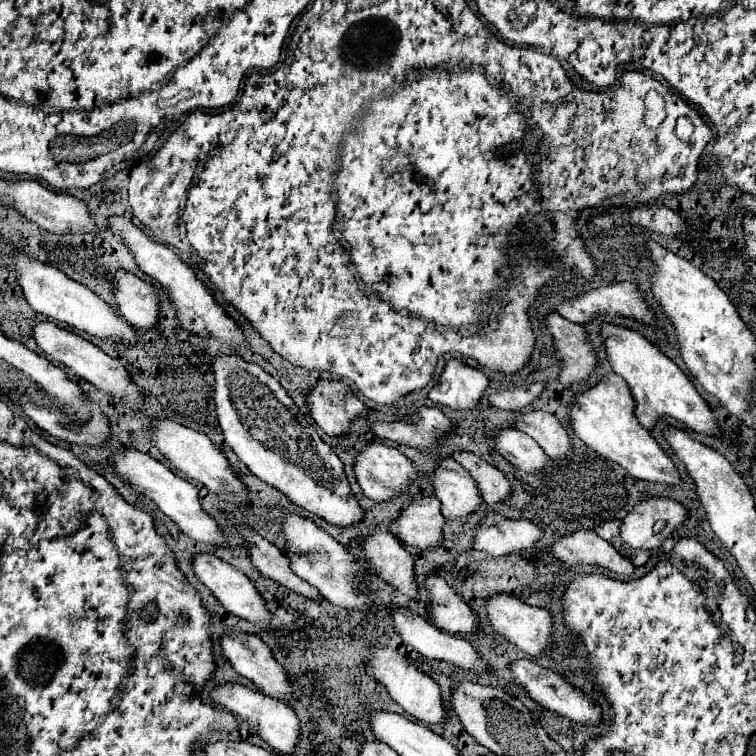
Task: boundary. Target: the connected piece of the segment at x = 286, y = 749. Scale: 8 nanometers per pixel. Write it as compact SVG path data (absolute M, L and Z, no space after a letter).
M223 683L223 685L217 685L209 693L209 701L213 705L221 705L229 713L233 713L241 721L245 721L247 727L253 733L257 733L265 743L269 743L273 749L279 749L281 753L293 753L293 749L297 745L297 737L299 737L299 719L293 713L293 709L289 705L285 705L283 701L273 699L273 697L265 695L263 691L245 687L241 683Z

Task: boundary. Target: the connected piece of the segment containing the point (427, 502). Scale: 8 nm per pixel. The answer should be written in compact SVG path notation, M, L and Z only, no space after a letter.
M423 495L413 497L407 509L401 509L399 517L393 521L393 525L397 527L397 539L419 549L441 543L443 523L445 517L439 511L439 501L435 497Z

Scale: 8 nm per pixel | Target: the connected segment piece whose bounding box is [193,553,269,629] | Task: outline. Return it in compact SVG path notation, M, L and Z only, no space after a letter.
M197 553L193 555L193 571L195 571L195 577L221 601L221 605L241 617L241 619L247 619L249 623L261 627L261 629L267 629L269 625L269 611L265 611L265 603L261 601L261 597L257 595L257 589L255 585L245 577L245 573L241 573L239 569L235 569L233 565L221 561L219 557L211 555L211 553Z

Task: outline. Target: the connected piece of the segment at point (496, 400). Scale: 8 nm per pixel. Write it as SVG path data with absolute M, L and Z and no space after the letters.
M533 383L527 389L515 387L507 391L495 391L489 395L489 403L499 409L521 409L521 407L527 407L541 391L543 391L541 383Z

